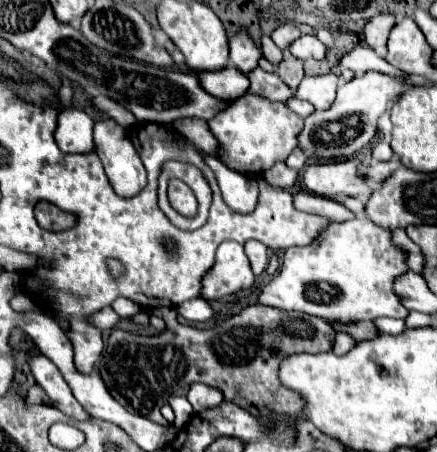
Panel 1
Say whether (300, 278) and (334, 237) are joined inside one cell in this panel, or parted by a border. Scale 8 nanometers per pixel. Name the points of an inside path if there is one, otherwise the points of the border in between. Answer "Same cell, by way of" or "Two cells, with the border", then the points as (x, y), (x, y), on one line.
Same cell, by way of (330, 262)

